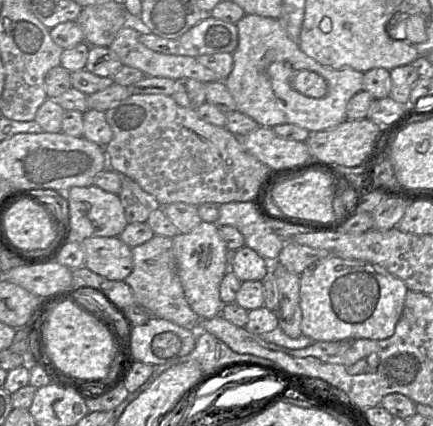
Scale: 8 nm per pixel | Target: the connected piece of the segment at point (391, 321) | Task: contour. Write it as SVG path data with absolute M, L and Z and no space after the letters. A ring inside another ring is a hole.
M338 256L320 259L300 275L302 334L316 341L387 339L394 334L407 292L401 279L377 264Z

